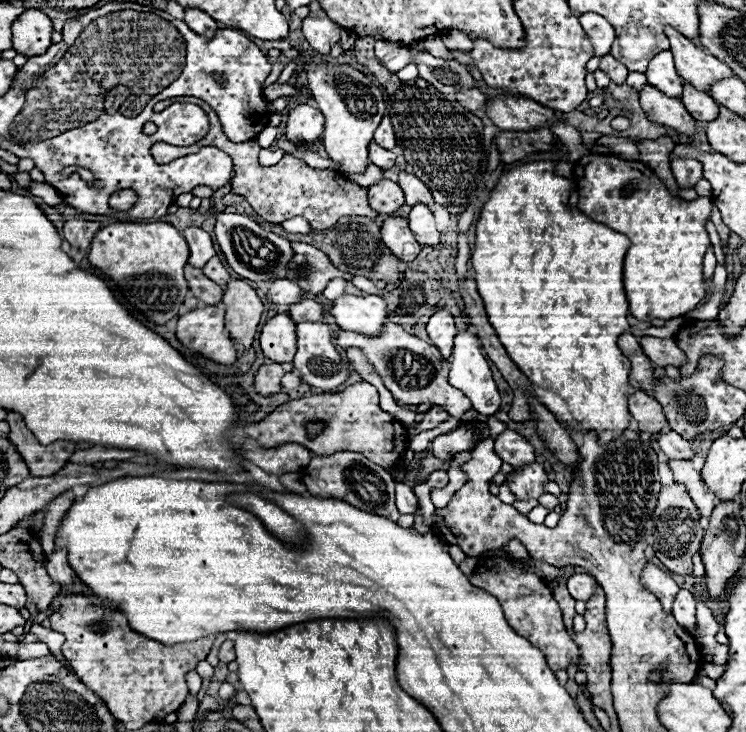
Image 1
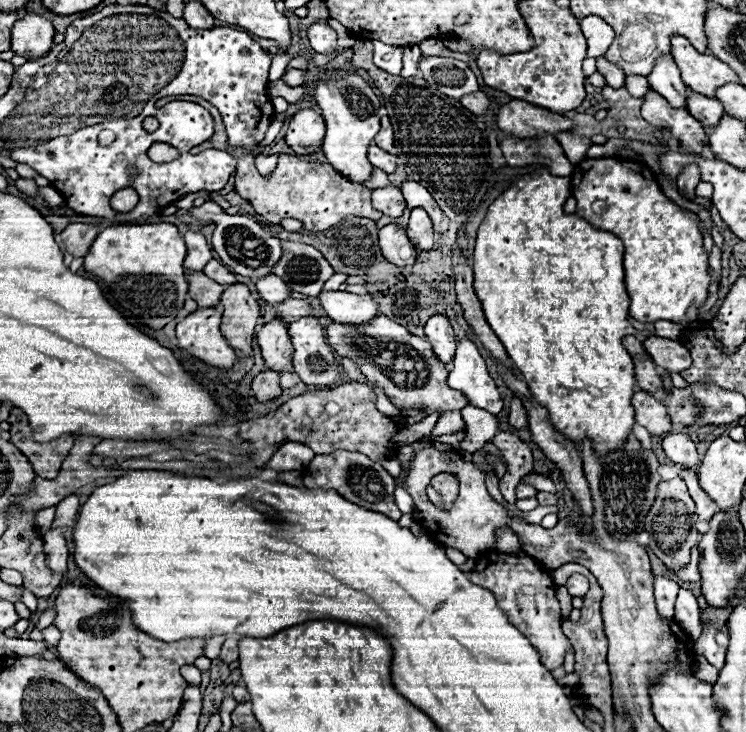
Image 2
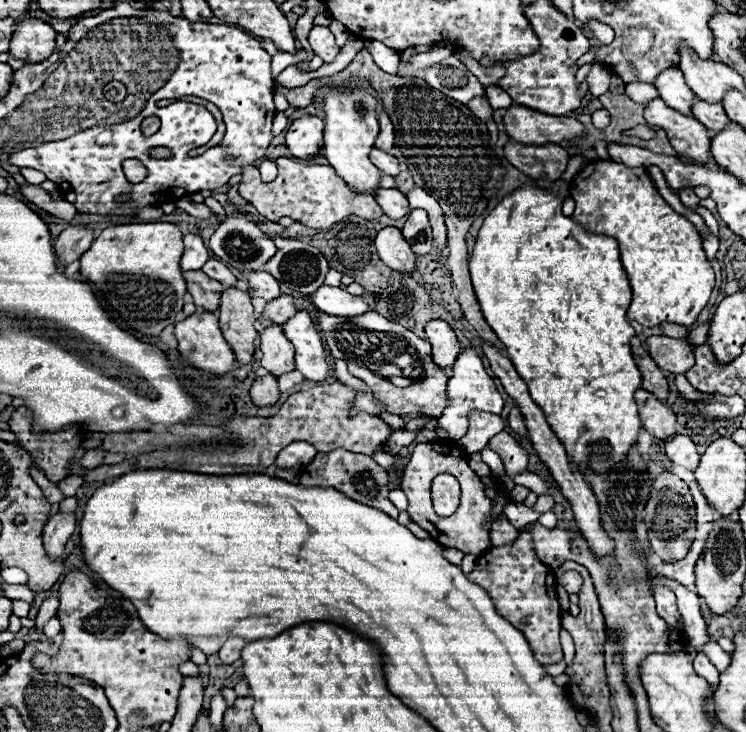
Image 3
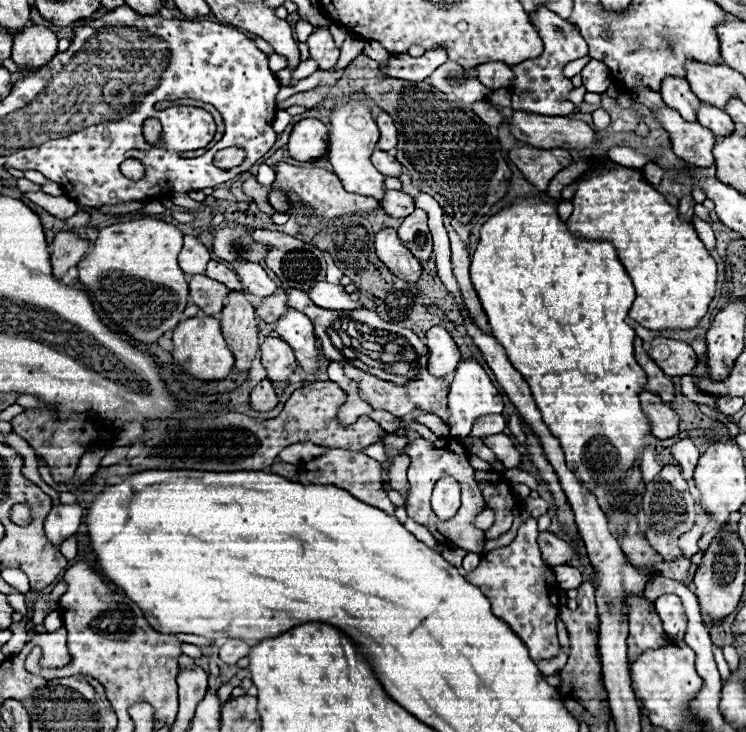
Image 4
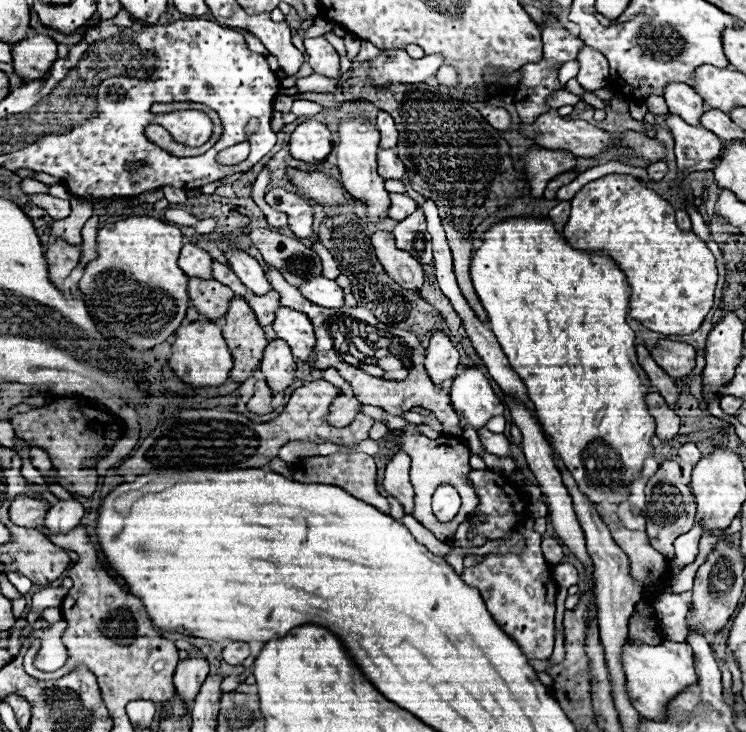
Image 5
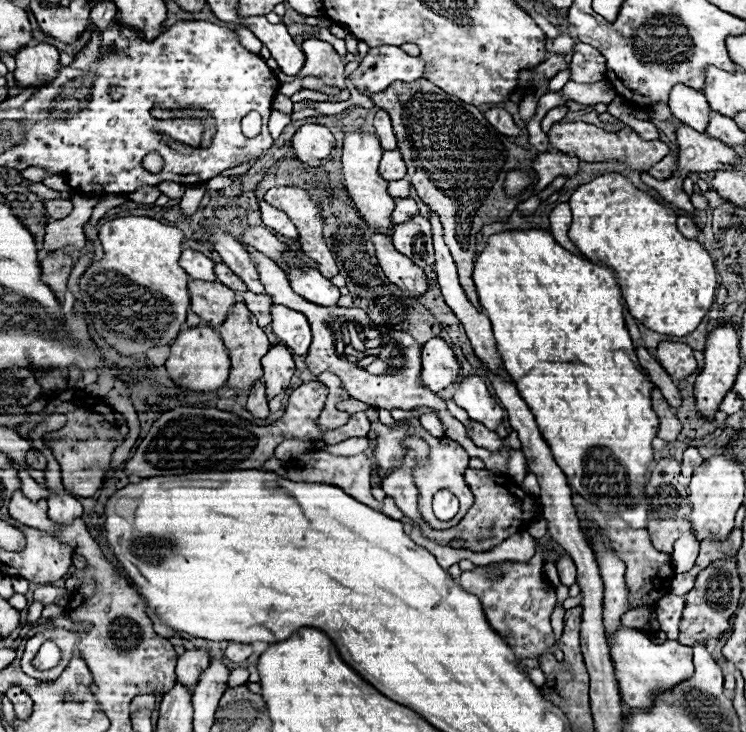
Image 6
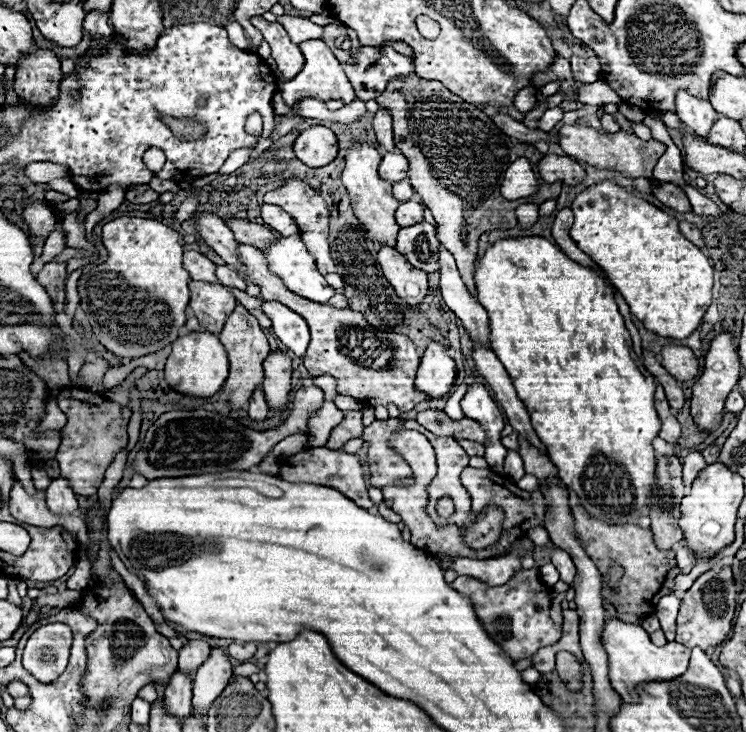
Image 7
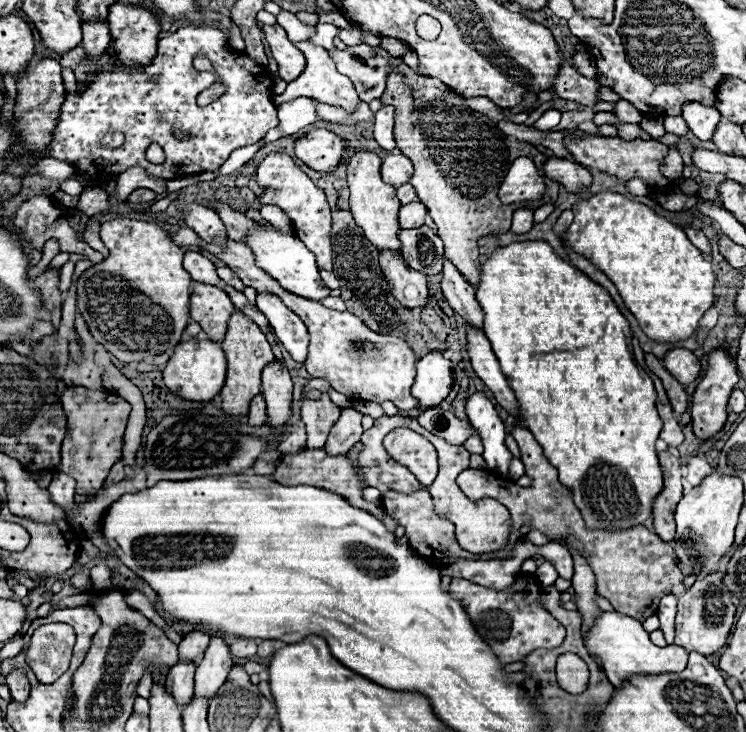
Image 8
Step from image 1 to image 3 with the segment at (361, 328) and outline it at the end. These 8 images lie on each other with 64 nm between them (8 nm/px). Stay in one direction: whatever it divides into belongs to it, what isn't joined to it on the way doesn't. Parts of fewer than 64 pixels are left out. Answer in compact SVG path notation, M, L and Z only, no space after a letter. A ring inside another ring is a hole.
M326 284L320 286L316 294L312 294L312 300L318 306L318 310L326 314L334 314L334 316L352 318L352 316L362 316L370 312L370 306L366 304L362 296L352 296L342 288L332 288Z

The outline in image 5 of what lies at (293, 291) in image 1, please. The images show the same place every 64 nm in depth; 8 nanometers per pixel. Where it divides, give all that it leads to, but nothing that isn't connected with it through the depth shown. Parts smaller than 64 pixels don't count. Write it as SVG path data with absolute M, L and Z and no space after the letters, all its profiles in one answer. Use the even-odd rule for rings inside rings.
M226 250L224 252L230 268L236 272L236 276L242 280L242 284L254 292L254 294L266 294L272 290L270 282L264 276L264 268L260 266L258 260L254 260L250 254L240 252L240 250Z

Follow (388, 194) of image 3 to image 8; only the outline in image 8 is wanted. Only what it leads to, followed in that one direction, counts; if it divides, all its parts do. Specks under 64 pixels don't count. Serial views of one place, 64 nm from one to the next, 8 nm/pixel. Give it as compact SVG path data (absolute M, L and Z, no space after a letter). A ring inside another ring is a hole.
M410 202L404 204L398 212L398 220L402 228L412 228L412 226L422 226L426 218L426 206L422 202Z

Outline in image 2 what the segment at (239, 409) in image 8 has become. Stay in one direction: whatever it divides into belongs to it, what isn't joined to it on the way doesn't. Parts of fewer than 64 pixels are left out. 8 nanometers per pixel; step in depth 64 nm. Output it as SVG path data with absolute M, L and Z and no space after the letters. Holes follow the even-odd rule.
M232 284L222 294L222 306L222 334L240 356L250 356L254 328L260 318L260 304L246 284Z

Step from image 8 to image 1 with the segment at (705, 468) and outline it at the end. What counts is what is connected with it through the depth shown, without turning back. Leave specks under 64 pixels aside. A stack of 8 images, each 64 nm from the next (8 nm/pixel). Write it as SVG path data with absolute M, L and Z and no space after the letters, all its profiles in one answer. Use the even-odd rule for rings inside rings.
M672 430L658 432L658 446L670 460L672 458L694 458L690 442L680 438L680 434L676 434Z

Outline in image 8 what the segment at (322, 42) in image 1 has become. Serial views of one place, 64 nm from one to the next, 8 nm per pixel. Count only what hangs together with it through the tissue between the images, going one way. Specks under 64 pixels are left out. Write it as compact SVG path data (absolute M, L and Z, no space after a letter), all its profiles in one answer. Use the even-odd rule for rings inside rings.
M298 42L296 46L298 46L298 48L304 52L304 56L306 56L306 68L304 68L304 72L296 78L296 82L290 82L290 84L286 86L286 90L284 90L280 96L275 96L273 93L271 94L271 100L274 104L279 105L282 104L282 102L290 102L290 100L294 100L294 98L298 98L298 96L306 96L306 98L318 100L318 102L322 102L322 104L340 106L340 108L352 112L352 110L356 108L356 104L360 102L360 98L358 98L358 94L356 94L352 82L350 82L344 74L340 74L340 72L336 70L334 60L330 58L328 50L324 50L322 46L316 46L316 44L312 44L312 42Z

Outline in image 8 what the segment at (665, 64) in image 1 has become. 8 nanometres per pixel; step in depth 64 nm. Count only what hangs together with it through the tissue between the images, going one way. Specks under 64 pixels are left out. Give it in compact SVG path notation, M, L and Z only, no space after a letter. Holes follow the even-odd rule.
M686 102L682 106L682 118L700 140L712 140L712 130L716 130L714 126L720 122L720 112L700 102Z

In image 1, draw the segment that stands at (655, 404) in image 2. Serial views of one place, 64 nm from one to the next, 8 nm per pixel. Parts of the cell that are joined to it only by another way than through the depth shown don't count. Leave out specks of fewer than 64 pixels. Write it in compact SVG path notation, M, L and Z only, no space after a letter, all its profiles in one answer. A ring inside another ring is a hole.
M636 390L634 394L630 394L628 410L630 410L632 418L638 422L642 432L656 434L668 426L664 414L662 414L662 406L648 392Z

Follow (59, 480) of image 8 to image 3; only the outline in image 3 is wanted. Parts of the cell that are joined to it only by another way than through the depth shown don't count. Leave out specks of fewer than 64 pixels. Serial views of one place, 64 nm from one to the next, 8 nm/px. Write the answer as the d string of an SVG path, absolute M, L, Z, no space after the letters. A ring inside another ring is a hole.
M54 514L50 522L44 526L44 550L52 560L64 560L64 544L74 534L76 516L74 514Z

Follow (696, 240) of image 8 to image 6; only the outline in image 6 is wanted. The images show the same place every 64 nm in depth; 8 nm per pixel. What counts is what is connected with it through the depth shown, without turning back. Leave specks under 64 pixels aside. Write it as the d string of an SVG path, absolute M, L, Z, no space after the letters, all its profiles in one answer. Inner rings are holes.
M678 216L678 230L680 230L686 238L696 238L696 236L698 236L698 228L696 228L694 220L688 218L688 216Z

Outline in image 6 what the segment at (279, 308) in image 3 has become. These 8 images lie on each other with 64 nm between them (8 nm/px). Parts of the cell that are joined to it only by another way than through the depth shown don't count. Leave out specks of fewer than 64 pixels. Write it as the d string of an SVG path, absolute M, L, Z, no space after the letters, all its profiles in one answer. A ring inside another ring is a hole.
M240 294L242 302L248 306L248 310L252 310L252 314L258 318L258 324L264 328L272 322L270 316L270 306L274 304L272 298L268 294Z

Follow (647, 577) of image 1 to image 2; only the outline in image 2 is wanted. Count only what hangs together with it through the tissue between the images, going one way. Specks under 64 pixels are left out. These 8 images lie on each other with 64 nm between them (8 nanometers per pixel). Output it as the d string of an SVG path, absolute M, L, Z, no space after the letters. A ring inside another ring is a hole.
M654 576L654 596L656 596L656 604L658 610L664 618L672 618L674 616L674 600L678 594L680 586L666 578L666 576Z

